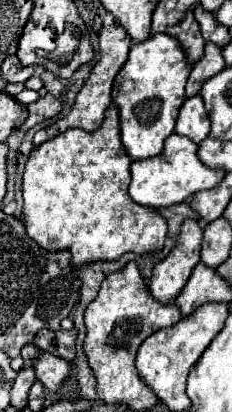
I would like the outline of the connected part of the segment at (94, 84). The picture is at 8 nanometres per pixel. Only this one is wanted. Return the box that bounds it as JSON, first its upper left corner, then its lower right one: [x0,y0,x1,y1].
[52,26,130,134]

